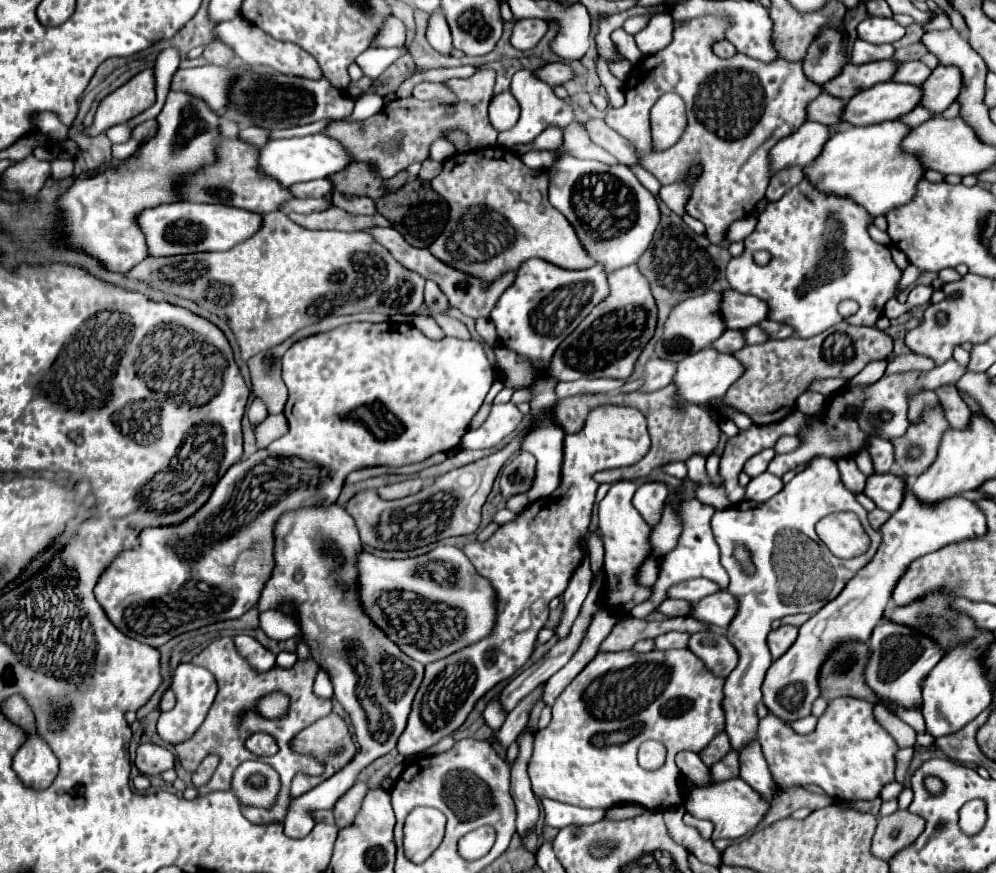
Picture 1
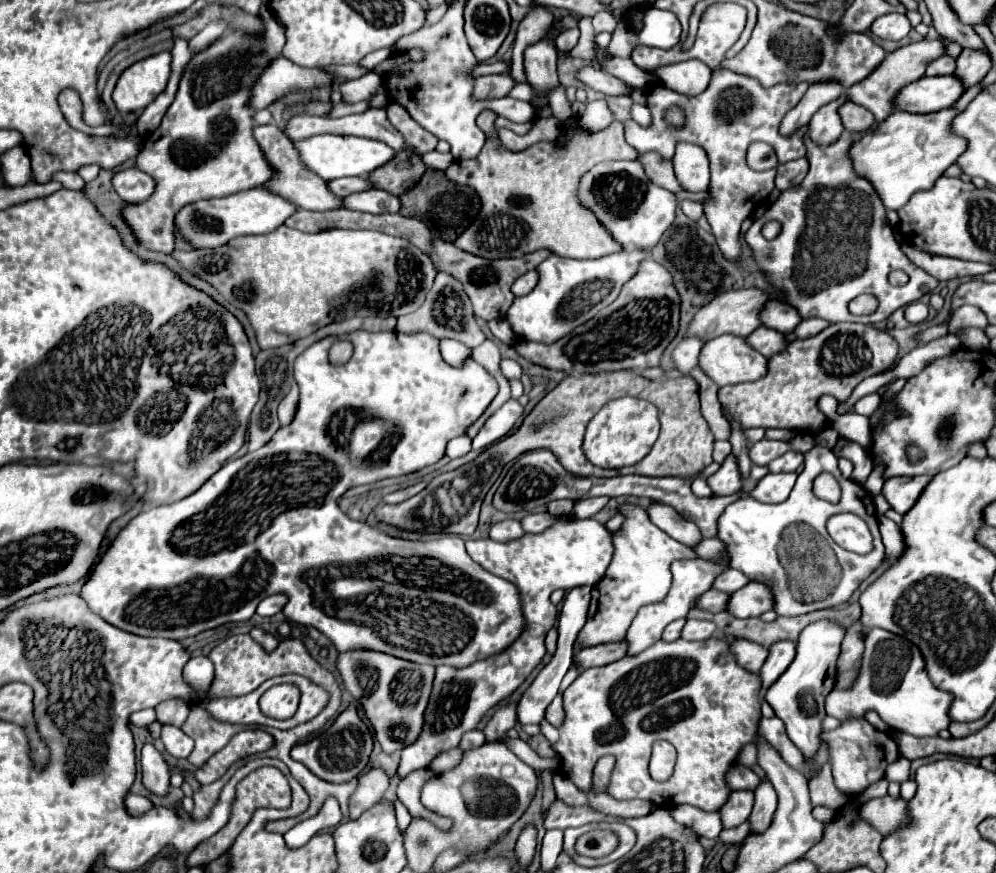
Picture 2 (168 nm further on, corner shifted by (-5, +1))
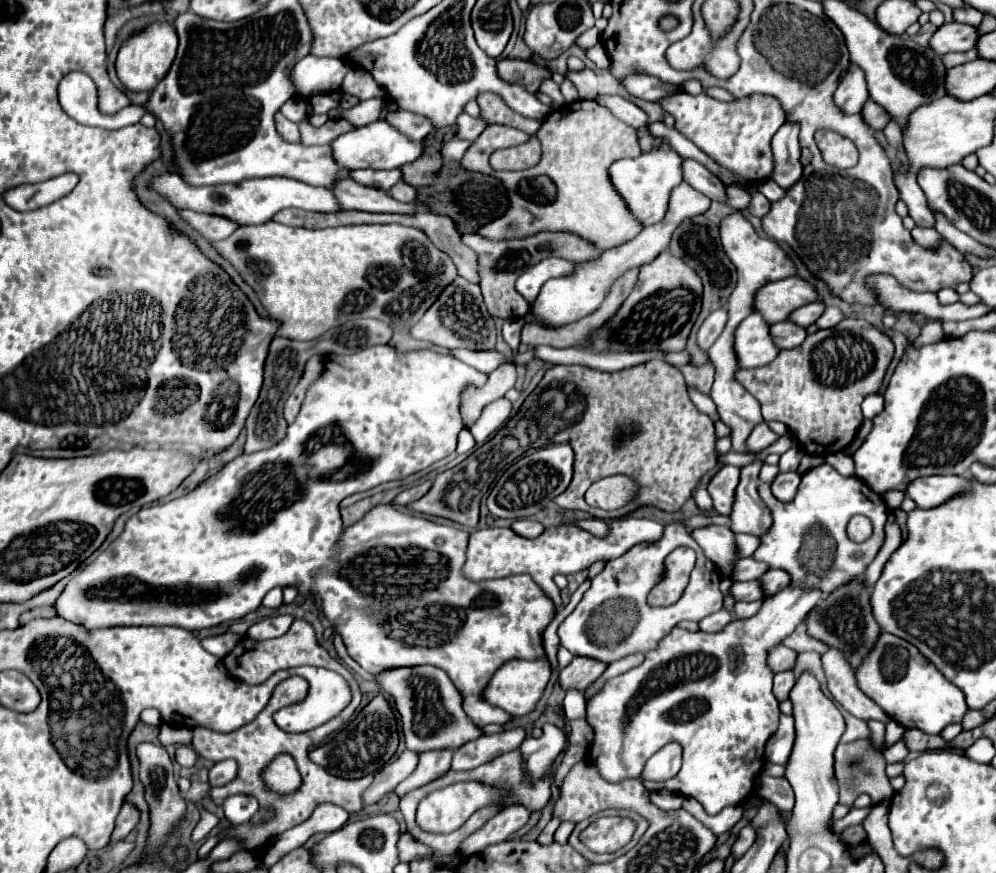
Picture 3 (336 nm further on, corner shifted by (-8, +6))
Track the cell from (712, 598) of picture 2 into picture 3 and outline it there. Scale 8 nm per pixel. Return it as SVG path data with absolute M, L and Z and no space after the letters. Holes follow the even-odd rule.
M759 581L731 583L729 595L731 595L735 601L757 601L757 599L763 599L763 593L761 593L761 587L759 587Z

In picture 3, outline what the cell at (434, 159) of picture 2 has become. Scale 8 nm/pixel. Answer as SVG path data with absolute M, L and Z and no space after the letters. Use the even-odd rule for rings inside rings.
M457 137L449 139L447 143L443 143L443 159L447 159L447 161L459 161L469 145L471 145L471 141L461 141Z

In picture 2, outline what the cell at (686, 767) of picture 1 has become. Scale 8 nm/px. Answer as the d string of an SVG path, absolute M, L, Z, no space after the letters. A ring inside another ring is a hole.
M736 764L732 772L728 772L728 784L734 790L756 790L762 778L758 778L750 768Z

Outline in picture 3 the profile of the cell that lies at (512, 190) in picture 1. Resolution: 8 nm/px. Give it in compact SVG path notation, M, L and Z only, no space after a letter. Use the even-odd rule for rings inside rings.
M575 101L551 111L537 137L543 147L541 161L525 171L493 171L489 165L493 151L527 141L527 133L511 127L489 125L463 155L461 165L467 171L495 175L511 199L505 215L487 223L487 227L479 227L479 235L487 239L527 239L527 235L539 231L567 231L589 241L597 251L607 251L631 241L643 229L627 211L607 175L613 161L627 157L627 153L641 153L631 125L615 119L595 101Z

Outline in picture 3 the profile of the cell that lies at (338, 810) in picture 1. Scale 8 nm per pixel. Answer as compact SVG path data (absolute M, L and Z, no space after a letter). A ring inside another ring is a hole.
M403 751L395 755L389 763L381 767L379 773L375 773L375 779L371 787L363 793L363 807L369 807L383 799L387 793L391 793L405 777L411 775L411 771L417 767L417 753Z

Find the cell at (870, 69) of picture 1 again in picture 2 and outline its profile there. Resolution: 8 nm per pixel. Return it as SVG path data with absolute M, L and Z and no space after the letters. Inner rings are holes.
M924 38L924 40L920 40L920 42L908 44L908 46L904 46L904 48L898 48L896 52L890 52L890 54L884 58L884 62L882 62L866 80L862 80L860 84L852 86L852 88L846 92L846 96L848 96L852 102L856 102L856 104L868 108L868 110L876 116L876 122L884 122L884 120L896 110L896 108L894 108L894 98L896 98L896 94L900 92L900 88L904 88L906 84L910 84L910 82L922 78L924 72L926 72L926 66L928 66L932 60L936 60L936 58L940 58L940 56L944 56L944 54L946 54L944 38L932 38L932 40Z

